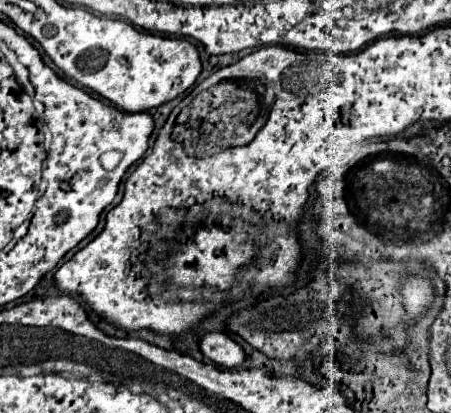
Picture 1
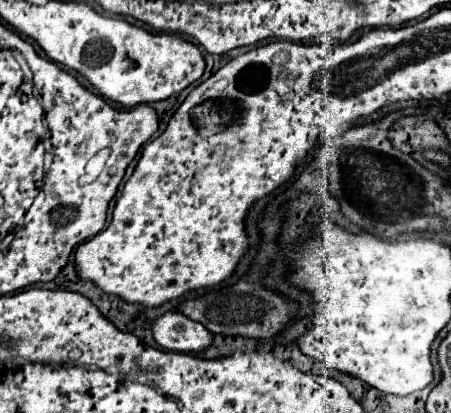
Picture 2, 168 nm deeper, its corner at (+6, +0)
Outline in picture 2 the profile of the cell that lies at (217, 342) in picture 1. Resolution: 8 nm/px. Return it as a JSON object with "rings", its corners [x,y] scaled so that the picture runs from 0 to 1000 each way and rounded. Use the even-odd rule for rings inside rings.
{"rings":[[[366,758],[339,787],[344,826],[379,850],[441,855],[472,835],[472,806],[406,758]]]}

